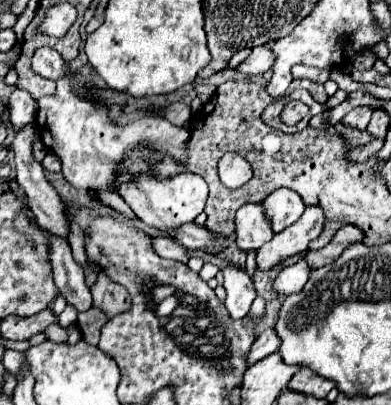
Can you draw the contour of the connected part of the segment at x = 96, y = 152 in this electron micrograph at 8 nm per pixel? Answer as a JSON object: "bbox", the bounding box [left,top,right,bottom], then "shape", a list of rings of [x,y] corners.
{"bbox":[36,65,188,189],"shape":[[[84,65],[84,67],[80,67],[80,69],[74,69],[74,71],[70,71],[66,77],[62,77],[62,79],[56,83],[54,95],[46,95],[46,97],[38,99],[40,109],[38,109],[38,115],[36,115],[36,129],[38,129],[44,145],[46,145],[52,153],[56,153],[56,155],[60,157],[60,161],[62,161],[62,173],[64,173],[64,177],[66,177],[74,187],[80,187],[80,189],[114,187],[114,169],[116,169],[116,163],[124,157],[124,153],[126,153],[130,147],[140,147],[140,145],[146,145],[146,143],[158,145],[160,141],[164,141],[164,143],[168,143],[168,145],[166,145],[166,149],[164,149],[164,147],[160,149],[160,155],[168,153],[168,155],[174,157],[174,159],[180,159],[180,161],[186,159],[186,151],[184,151],[184,143],[188,141],[188,129],[186,129],[186,127],[176,127],[176,125],[172,125],[168,119],[162,119],[162,117],[144,117],[144,119],[138,119],[138,121],[134,121],[134,123],[120,125],[120,123],[116,123],[116,121],[110,117],[110,113],[112,113],[112,109],[118,109],[118,113],[124,113],[124,111],[122,111],[122,109],[124,109],[122,105],[114,105],[114,107],[110,105],[110,107],[108,107],[108,105],[102,103],[102,101],[96,103],[96,99],[88,99],[88,93],[86,93],[86,97],[84,97],[84,95],[78,95],[76,89],[72,89],[72,87],[76,87],[80,81],[82,81],[82,83],[88,83],[88,85],[94,85],[94,83],[92,83],[92,73],[94,73],[94,69],[92,69],[90,65]]]}

